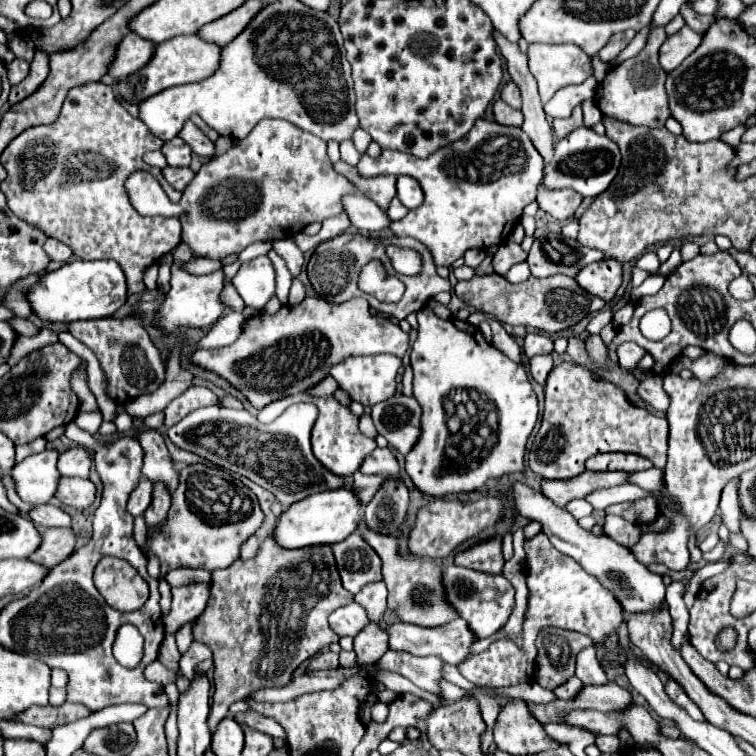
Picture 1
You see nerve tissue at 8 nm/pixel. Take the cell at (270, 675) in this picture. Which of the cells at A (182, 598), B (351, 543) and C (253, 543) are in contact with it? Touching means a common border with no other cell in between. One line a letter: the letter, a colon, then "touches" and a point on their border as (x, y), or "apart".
A: touches (207, 601)
B: touches (338, 572)
C: touches (254, 556)

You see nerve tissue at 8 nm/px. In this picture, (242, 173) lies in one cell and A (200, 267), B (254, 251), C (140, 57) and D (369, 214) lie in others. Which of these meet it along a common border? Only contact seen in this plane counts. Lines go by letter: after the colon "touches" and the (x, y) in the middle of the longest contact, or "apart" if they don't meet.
A: touches (208, 258)
B: touches (255, 241)
C: apart
D: touches (347, 195)

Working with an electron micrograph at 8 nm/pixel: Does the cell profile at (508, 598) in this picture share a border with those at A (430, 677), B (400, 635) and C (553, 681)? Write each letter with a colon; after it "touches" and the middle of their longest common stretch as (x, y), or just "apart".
A: apart
B: touches (469, 627)
C: apart

